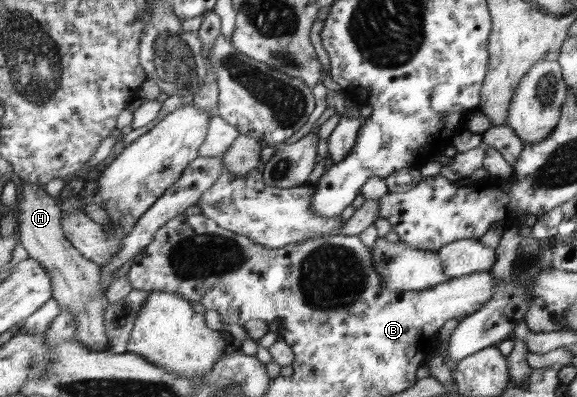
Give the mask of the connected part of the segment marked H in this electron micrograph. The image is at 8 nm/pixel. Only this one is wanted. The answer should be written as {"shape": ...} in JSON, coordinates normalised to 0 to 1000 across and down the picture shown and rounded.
{"shape":[[[36,451],[36,463],[29,469],[29,511],[33,519],[33,544],[29,544],[29,569],[35,582],[35,610],[49,635],[49,650],[57,650],[68,660],[88,695],[92,705],[90,751],[101,761],[104,773],[121,776],[132,811],[135,831],[132,851],[135,864],[144,866],[153,882],[170,887],[189,887],[189,856],[180,836],[180,781],[185,766],[179,766],[175,741],[175,673],[153,647],[140,642],[140,635],[127,620],[127,612],[113,594],[109,579],[111,526],[106,524],[106,501],[92,496],[81,486],[75,463],[50,463]]]}

